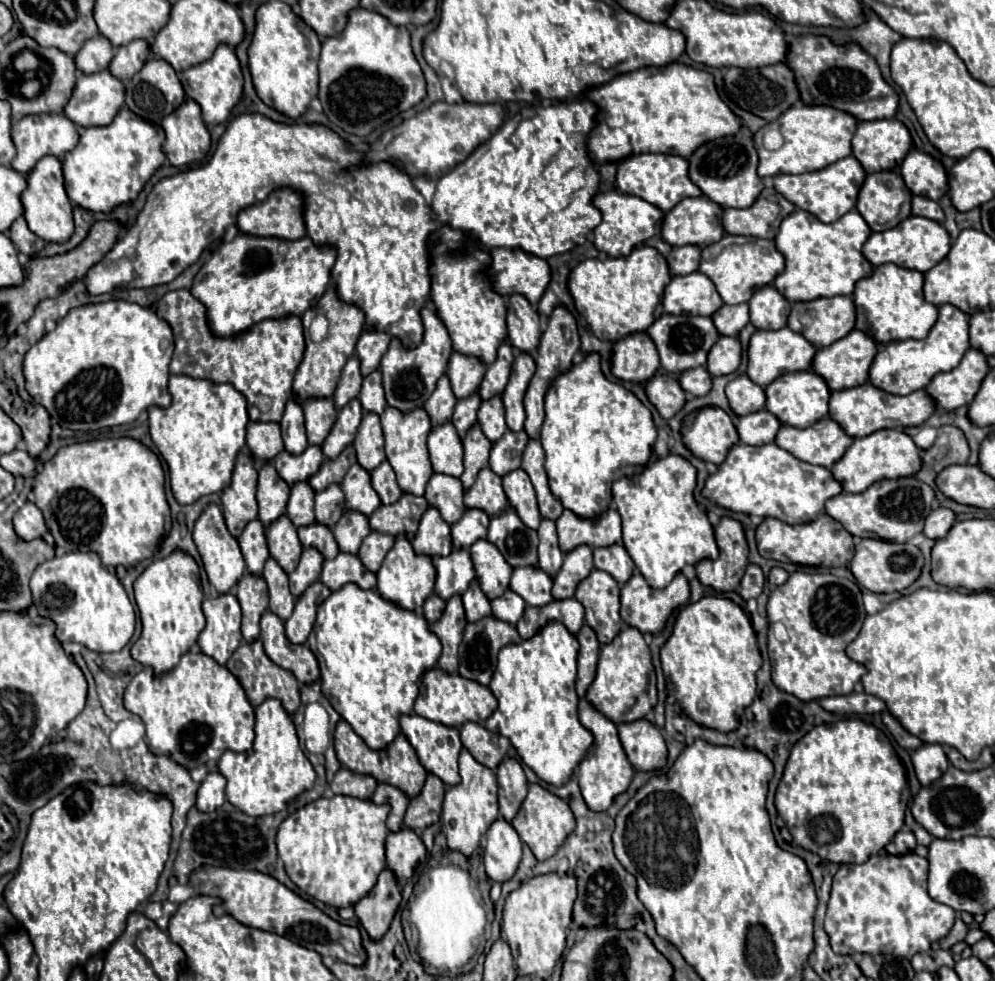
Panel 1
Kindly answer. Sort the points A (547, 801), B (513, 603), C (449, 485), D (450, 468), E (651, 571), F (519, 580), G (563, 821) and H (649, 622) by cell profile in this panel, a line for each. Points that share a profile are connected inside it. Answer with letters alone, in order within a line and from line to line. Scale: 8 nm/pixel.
A G
B
C
D
E
F
H

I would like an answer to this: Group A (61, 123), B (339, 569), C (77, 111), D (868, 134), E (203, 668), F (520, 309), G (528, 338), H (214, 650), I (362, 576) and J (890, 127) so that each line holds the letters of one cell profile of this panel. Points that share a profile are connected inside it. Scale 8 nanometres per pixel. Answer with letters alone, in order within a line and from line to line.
A
B I
C
D J
E
F G
H

